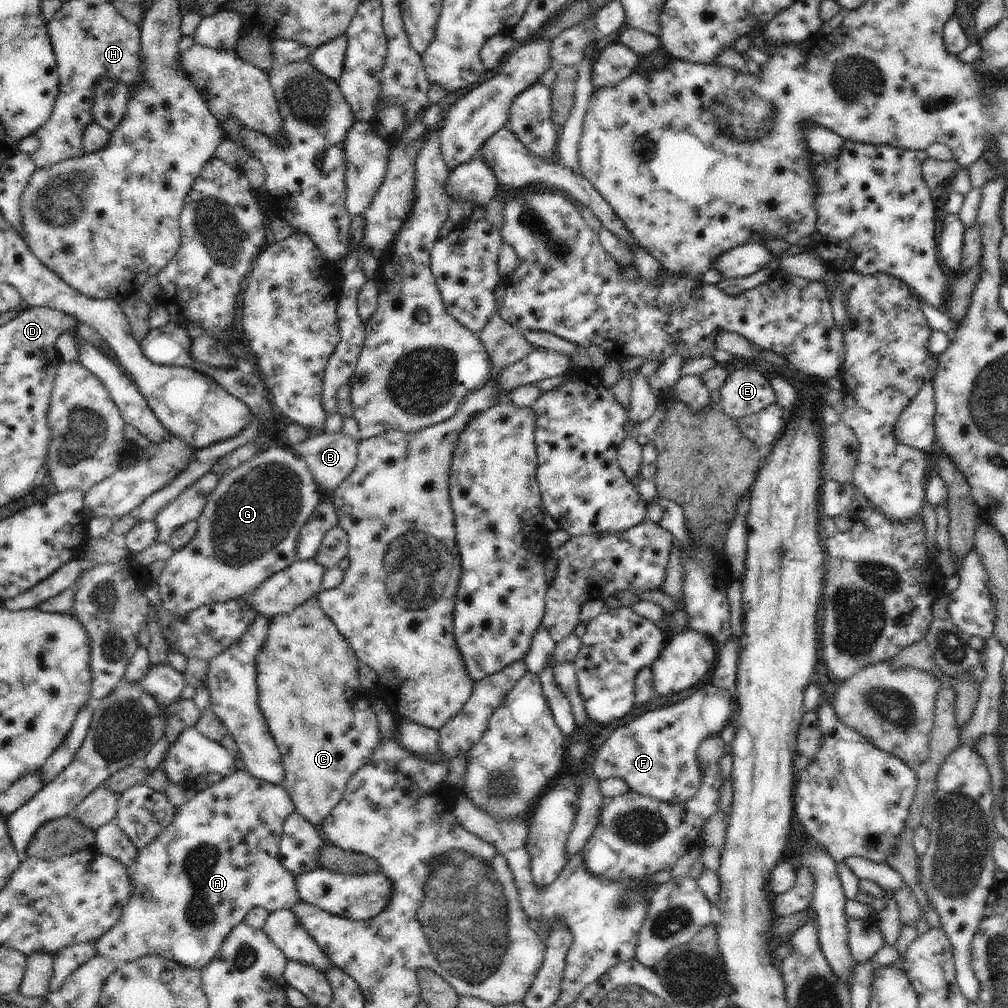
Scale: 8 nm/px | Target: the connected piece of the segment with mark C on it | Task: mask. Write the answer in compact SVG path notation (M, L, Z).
M312 596L290 614L271 617L270 634L256 660L256 684L258 707L282 756L283 788L294 802L295 813L320 829L322 822L342 801L350 778L366 764L382 738L372 704L368 702L368 696L362 696L367 692L358 679L362 663L348 640L321 610L316 598Z

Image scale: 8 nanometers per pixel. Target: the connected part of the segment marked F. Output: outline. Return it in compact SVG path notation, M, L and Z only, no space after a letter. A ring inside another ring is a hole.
M708 684L676 704L648 711L628 724L619 726L616 732L612 732L612 736L604 742L595 756L593 775L598 780L610 777L622 778L630 790L640 795L650 796L669 804L685 804L700 792L704 778L702 772L706 772L706 768L698 762L698 746L710 736L722 734L732 716L732 710L734 706L730 694L724 688Z

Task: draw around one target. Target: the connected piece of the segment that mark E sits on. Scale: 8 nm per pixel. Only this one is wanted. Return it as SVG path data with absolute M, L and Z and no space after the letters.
M743 364L728 376L719 391L720 409L737 420L761 412L776 402L776 392L769 380Z

